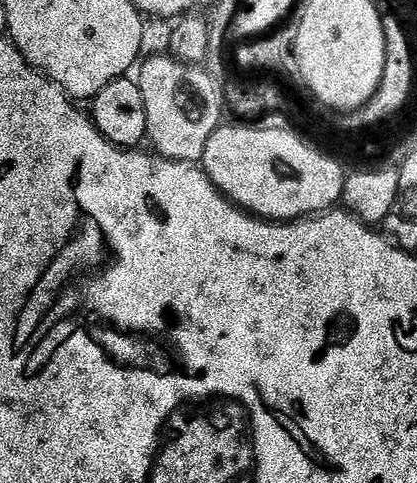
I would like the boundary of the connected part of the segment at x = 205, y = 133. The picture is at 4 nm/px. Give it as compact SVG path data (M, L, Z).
M168 55L150 57L144 64L139 84L147 107L148 144L168 161L200 162L207 139L223 121L222 86L204 68L184 65Z

